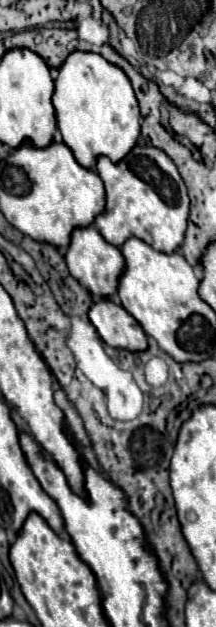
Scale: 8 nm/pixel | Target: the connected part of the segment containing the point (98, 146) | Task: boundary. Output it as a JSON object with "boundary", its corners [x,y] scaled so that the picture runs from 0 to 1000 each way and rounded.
{"boundary":[[[338,81],[301,94],[301,100],[273,110],[273,123],[255,126],[255,145],[245,145],[245,171],[264,187],[264,203],[282,209],[292,228],[338,241],[366,263],[421,270],[449,260],[458,247],[505,250],[514,257],[560,257],[579,244],[634,228],[644,219],[644,167],[606,139],[597,123],[569,116],[560,107],[505,100],[458,85],[403,85],[403,81]]]}

